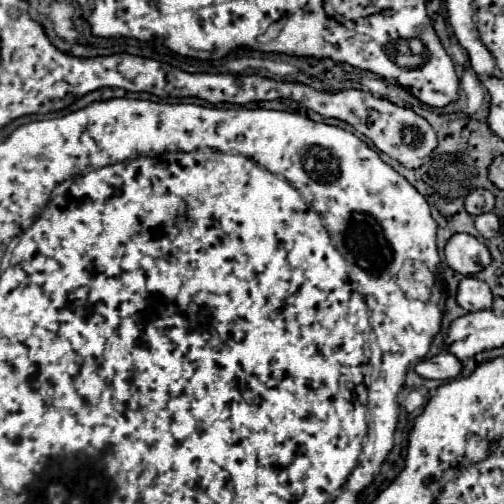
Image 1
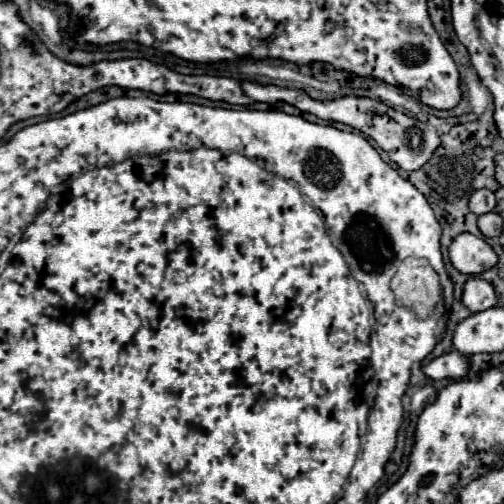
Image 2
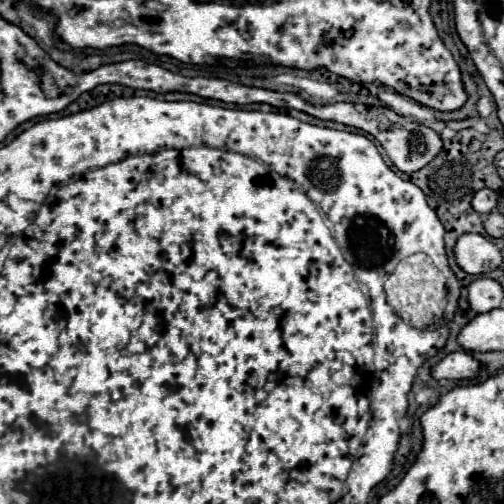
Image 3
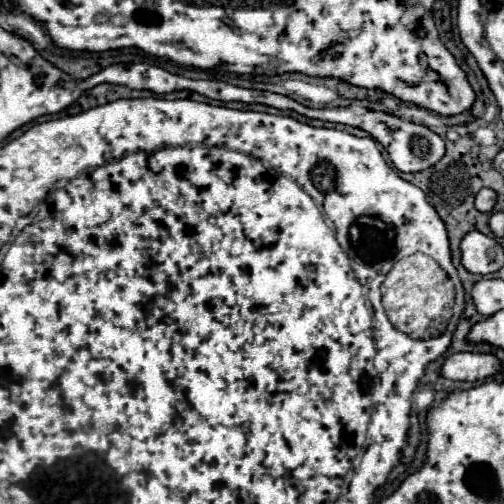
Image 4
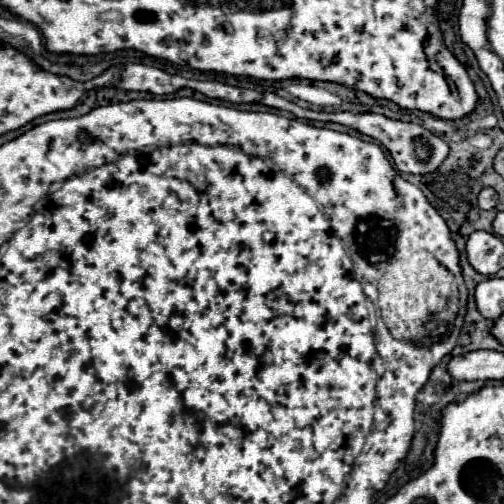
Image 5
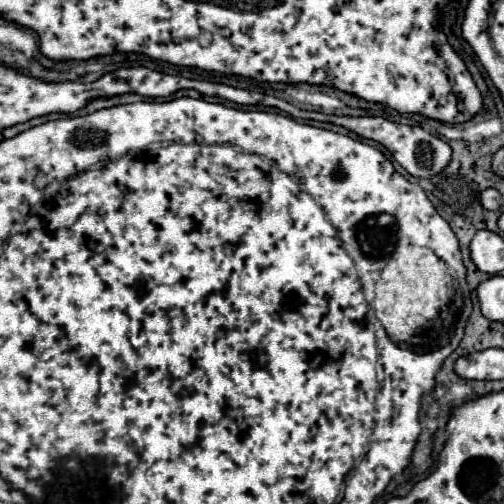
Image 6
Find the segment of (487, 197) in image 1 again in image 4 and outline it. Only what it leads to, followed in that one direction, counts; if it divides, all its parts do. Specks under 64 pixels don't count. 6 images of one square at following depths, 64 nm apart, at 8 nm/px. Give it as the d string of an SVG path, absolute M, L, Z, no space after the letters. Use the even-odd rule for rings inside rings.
M482 188L476 194L476 210L480 210L480 212L492 212L494 204L496 204L496 192L494 190Z

